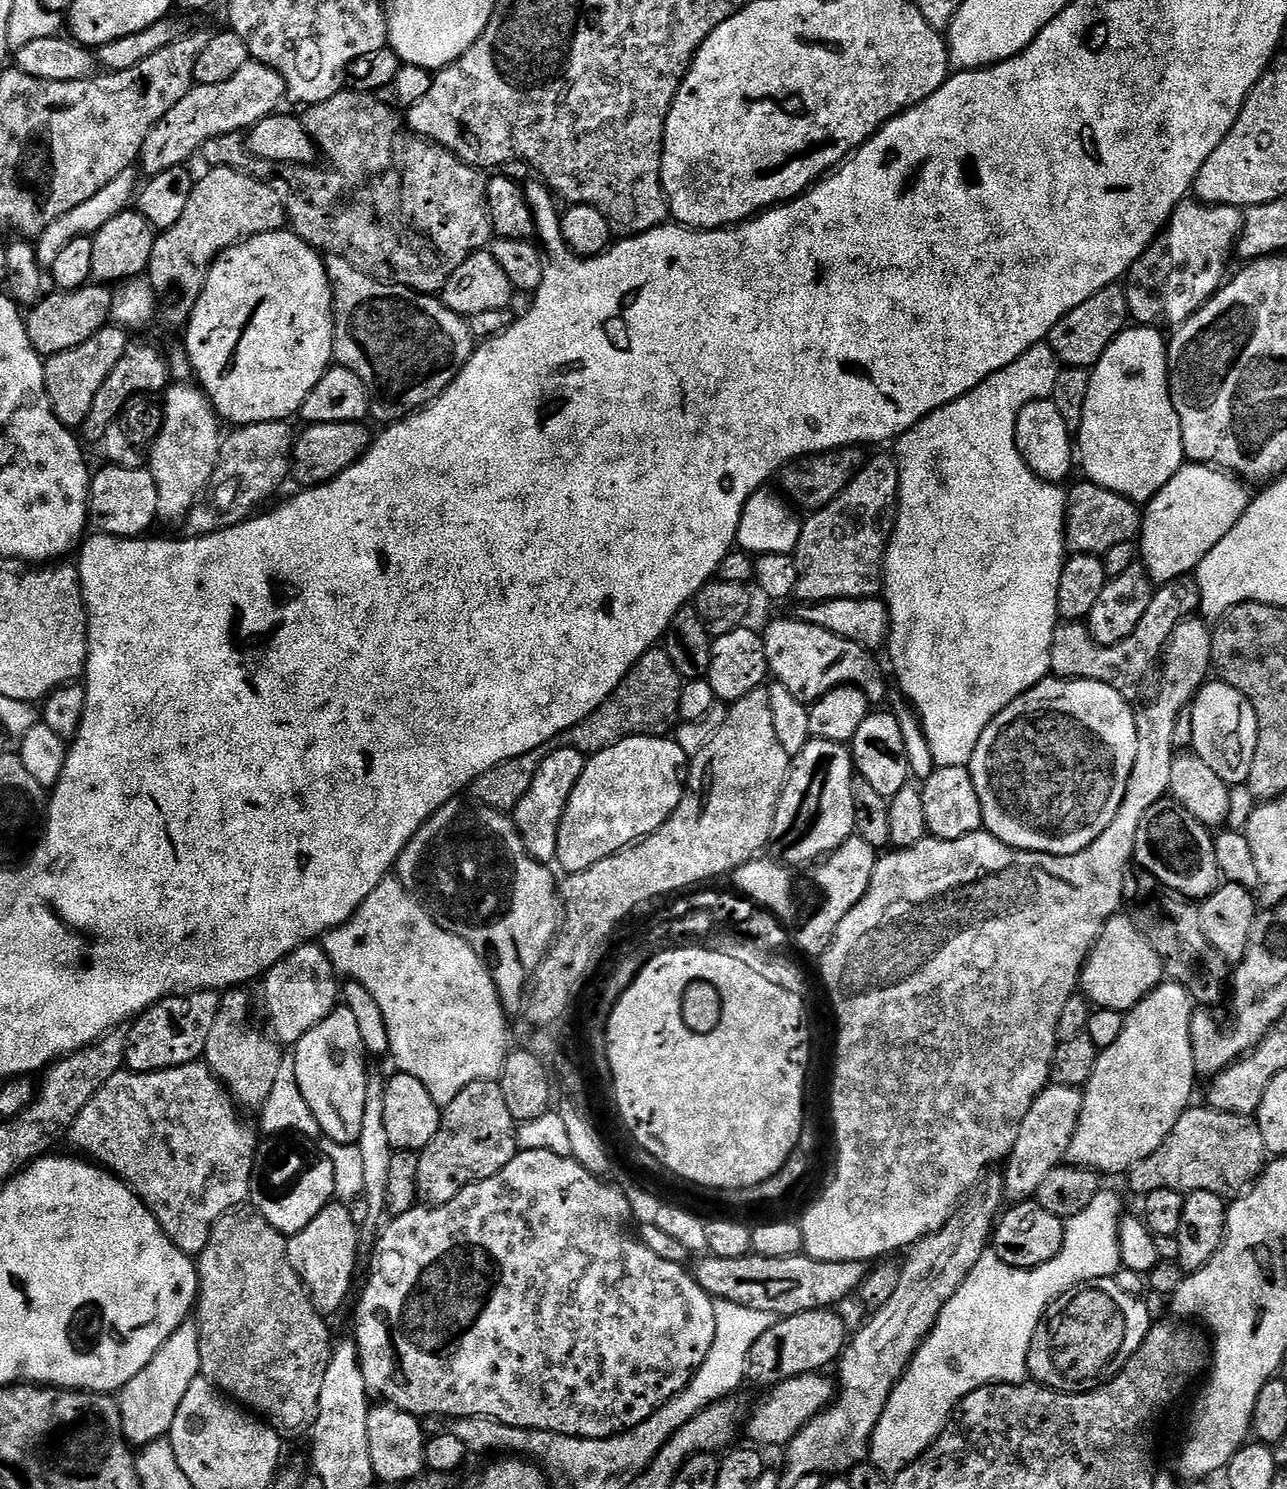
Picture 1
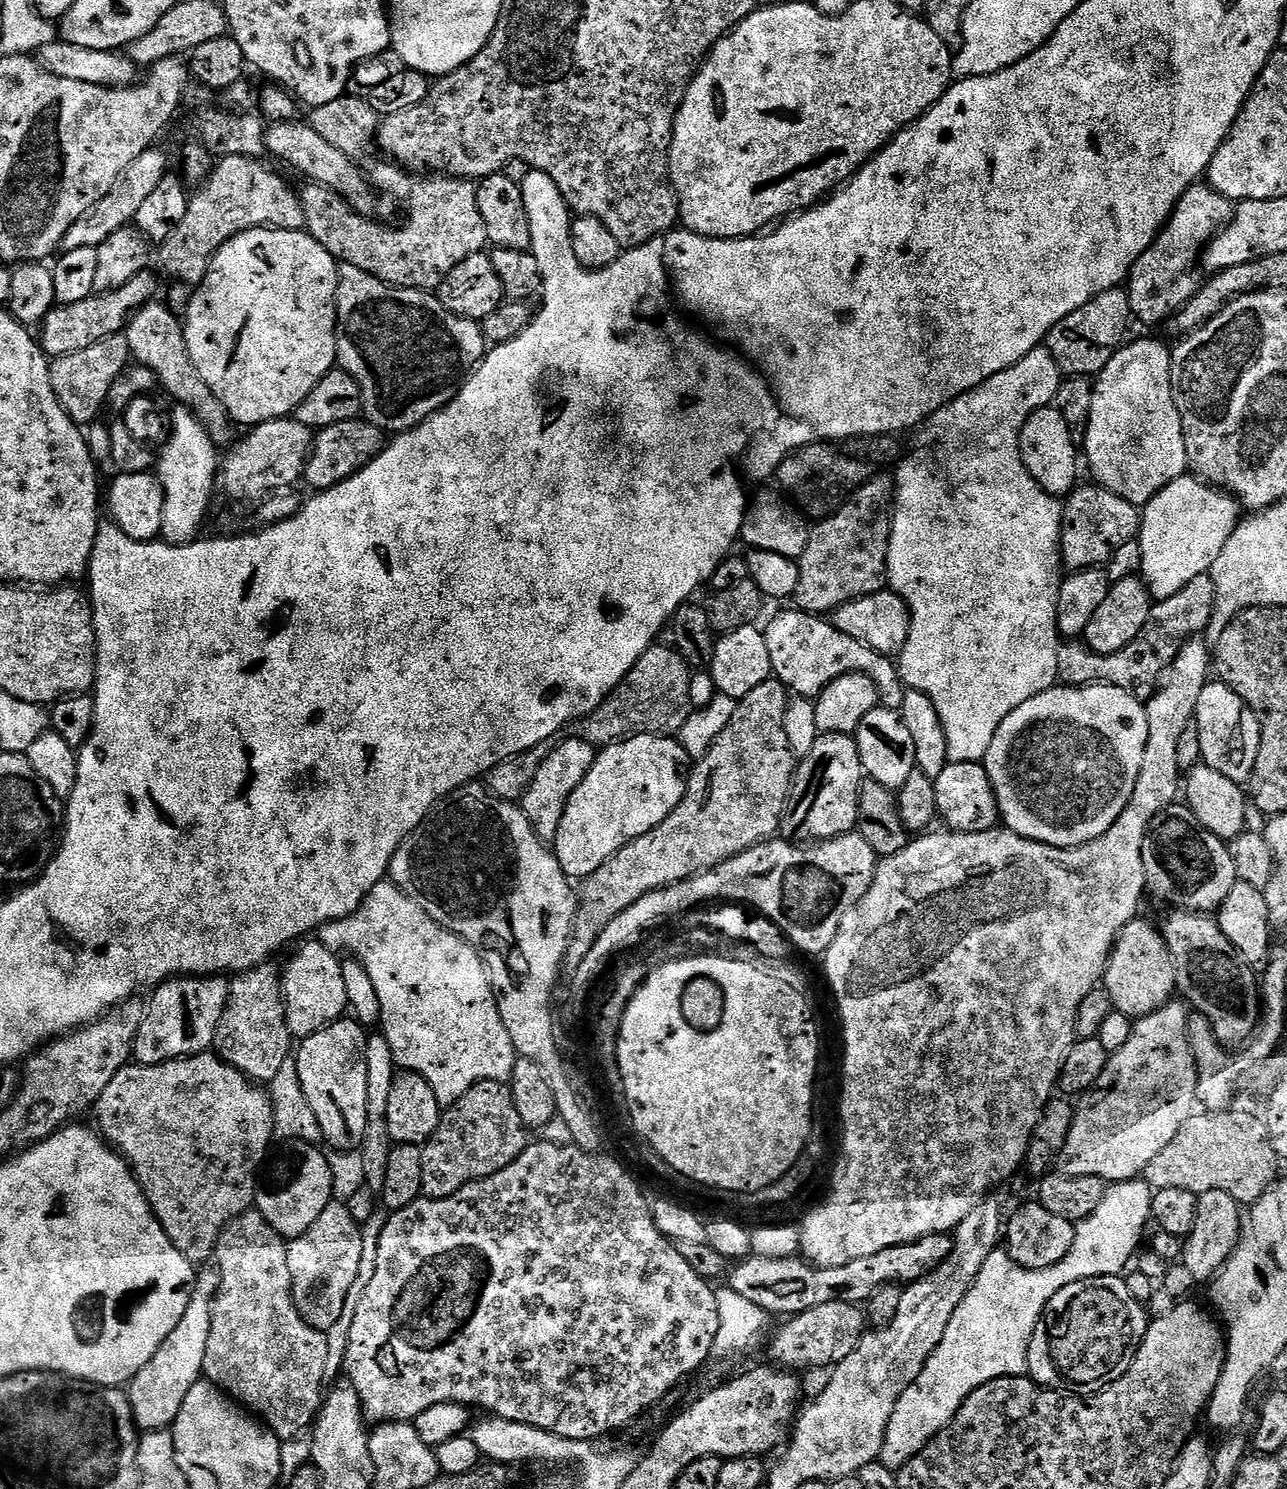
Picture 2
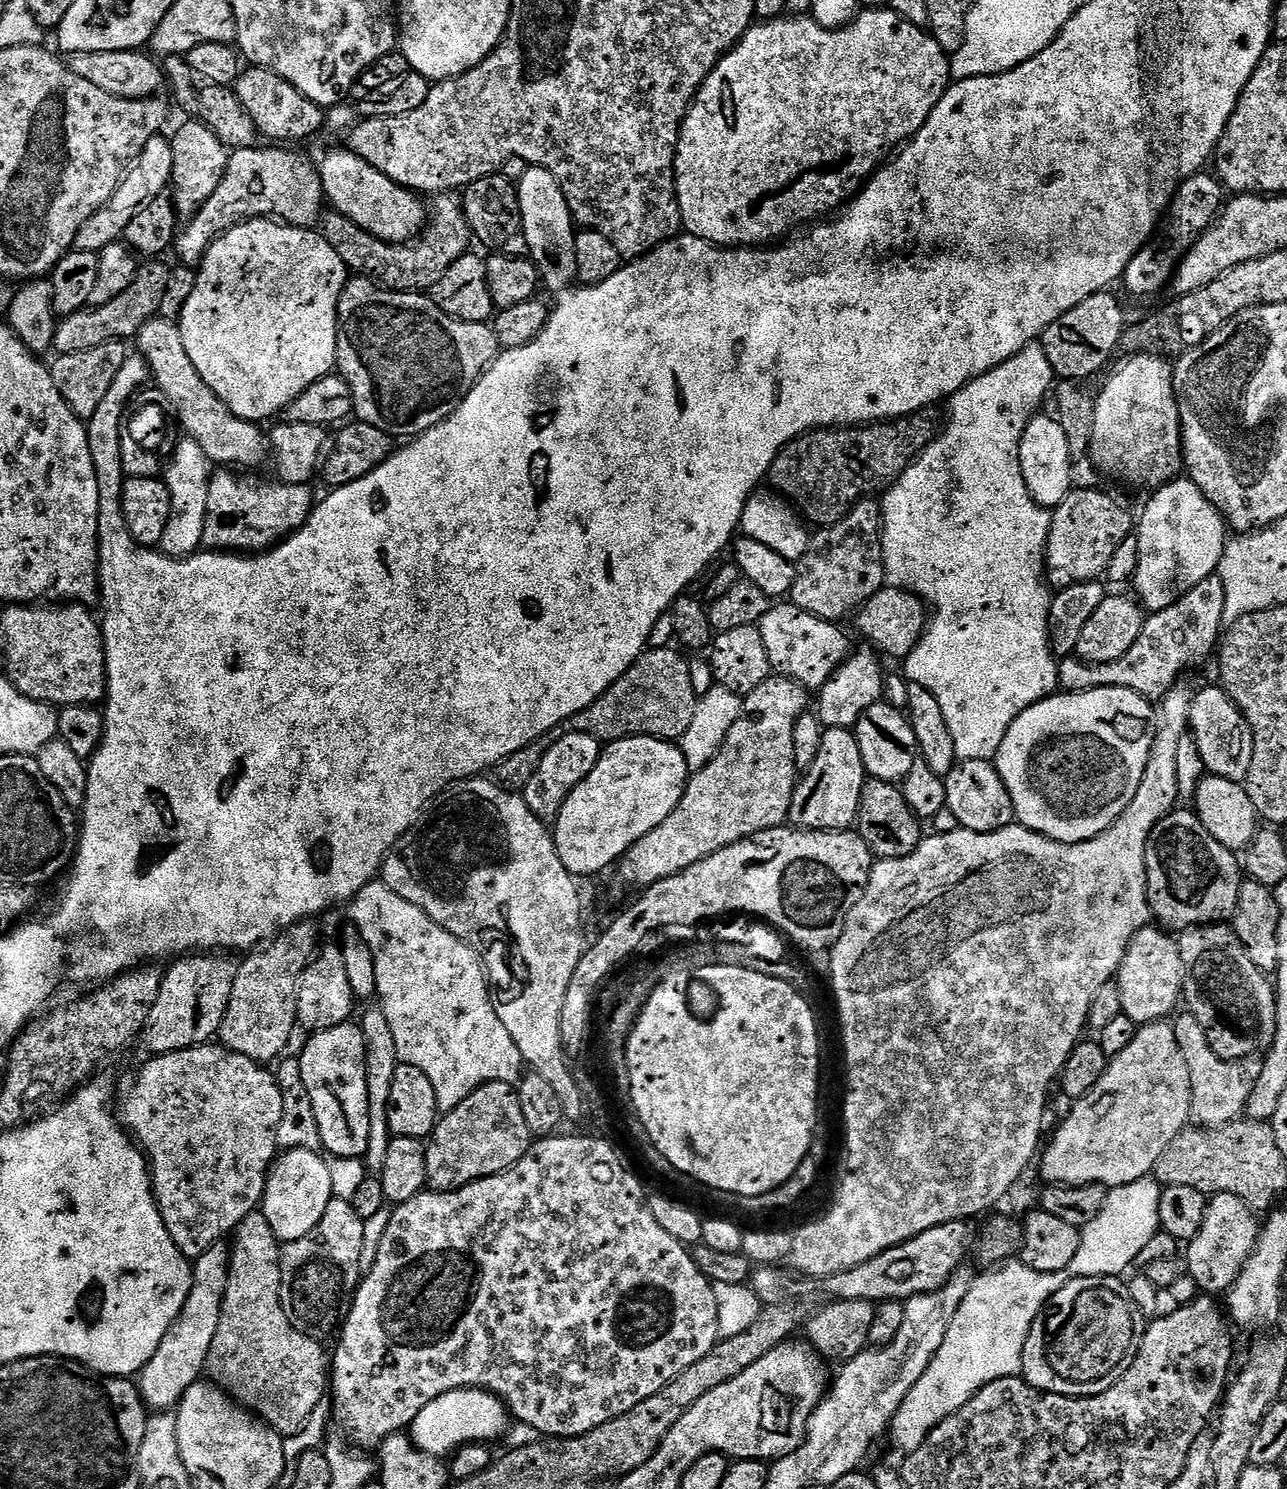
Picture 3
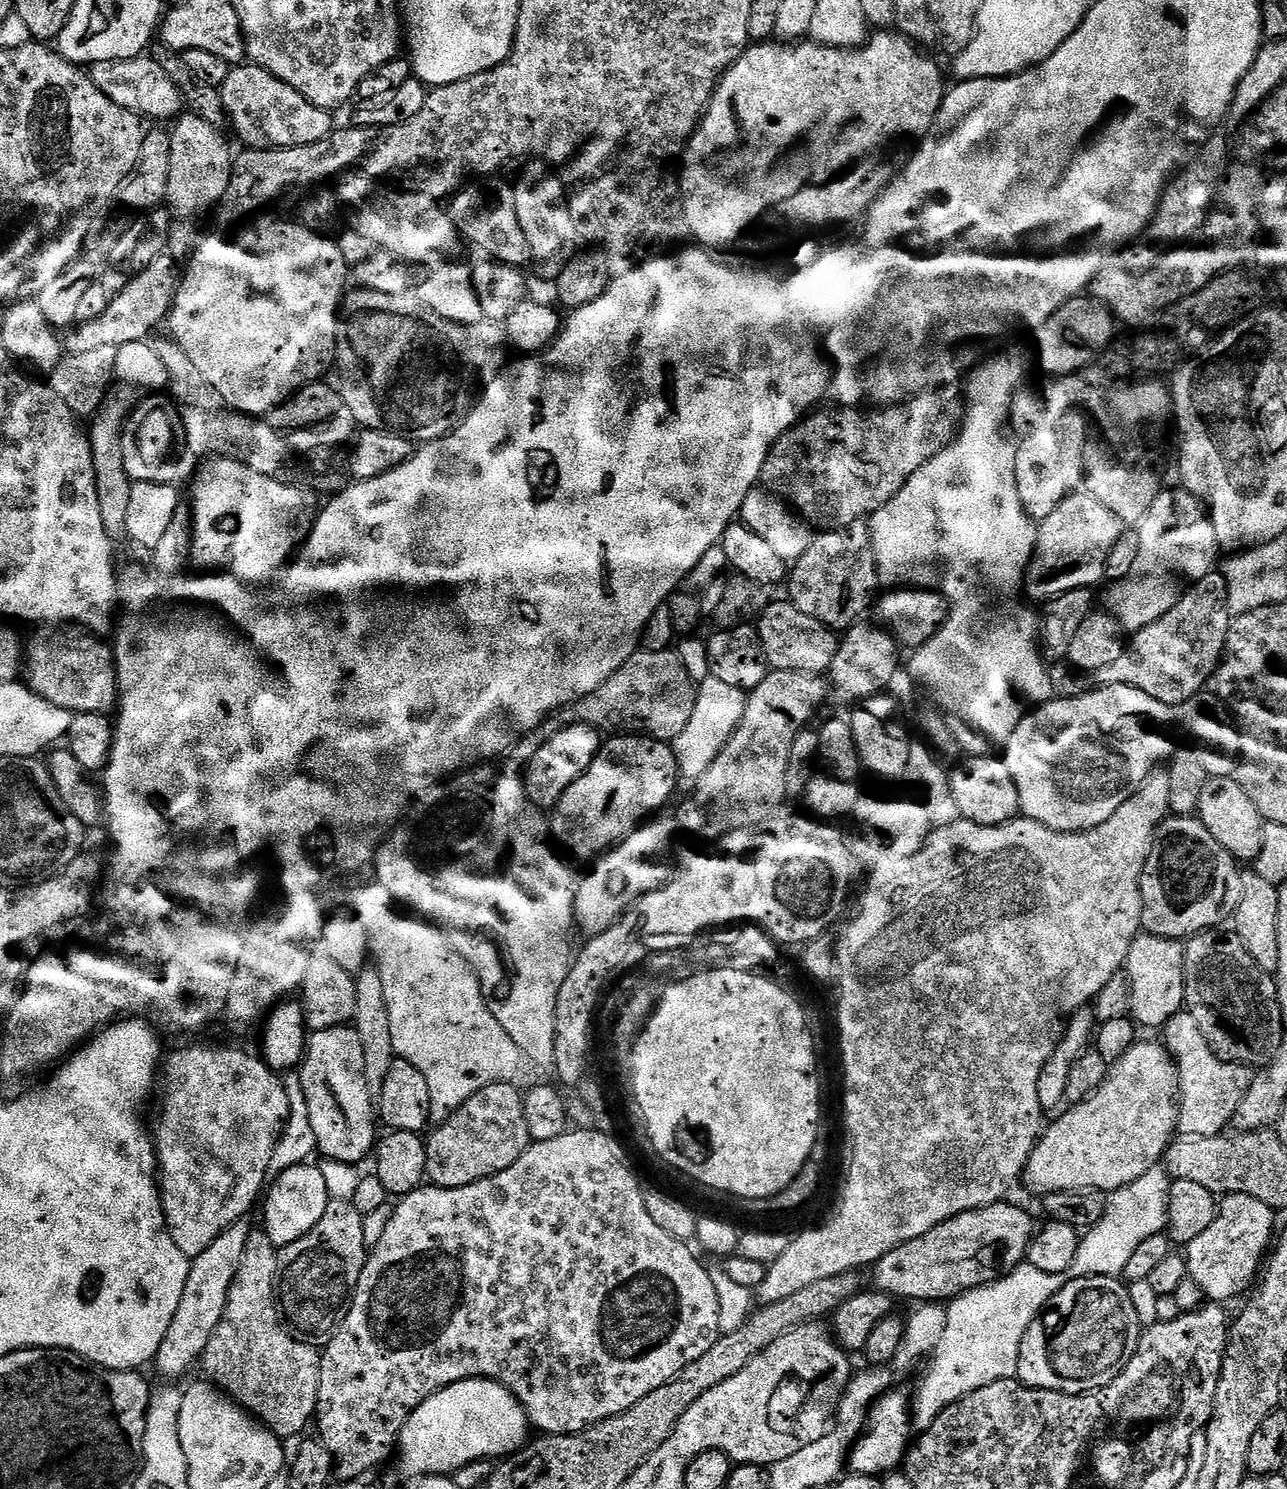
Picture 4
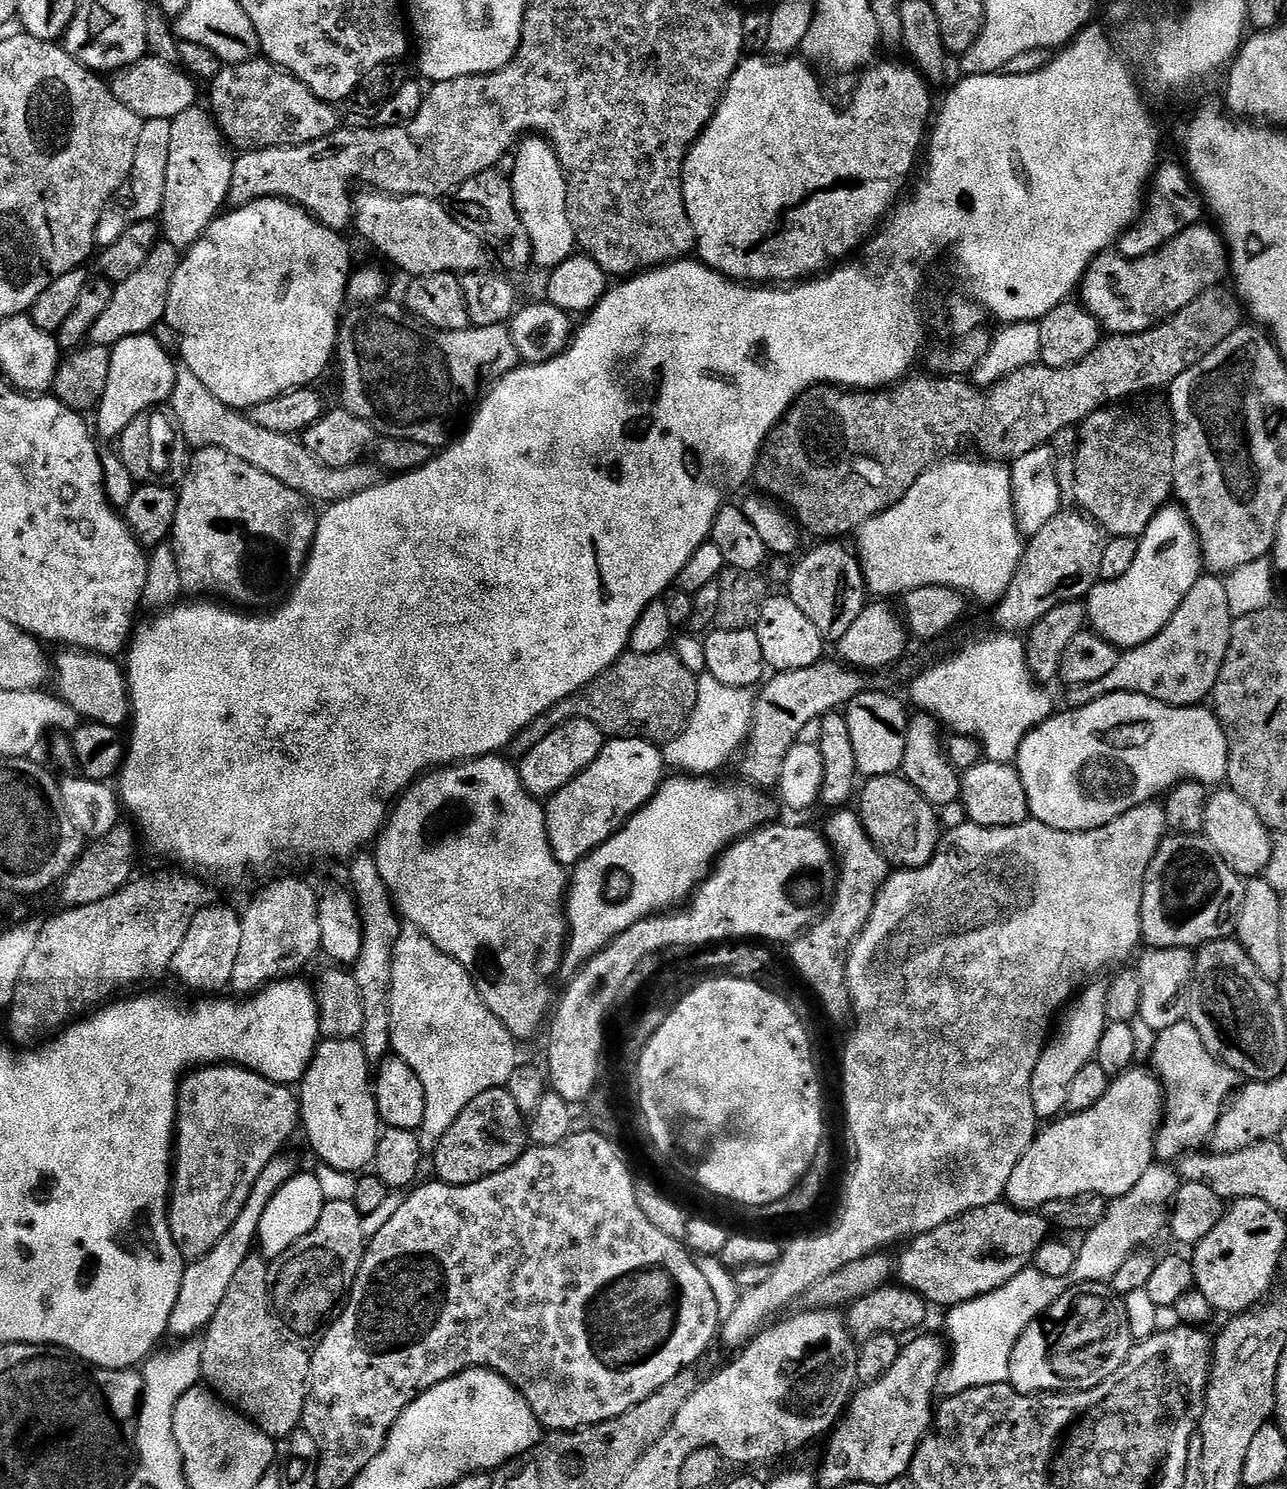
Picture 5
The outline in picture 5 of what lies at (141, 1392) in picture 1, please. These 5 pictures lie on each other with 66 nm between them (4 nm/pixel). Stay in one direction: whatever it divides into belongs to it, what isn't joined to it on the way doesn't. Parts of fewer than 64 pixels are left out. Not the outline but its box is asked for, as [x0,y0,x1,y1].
[167,1154,293,1338]

